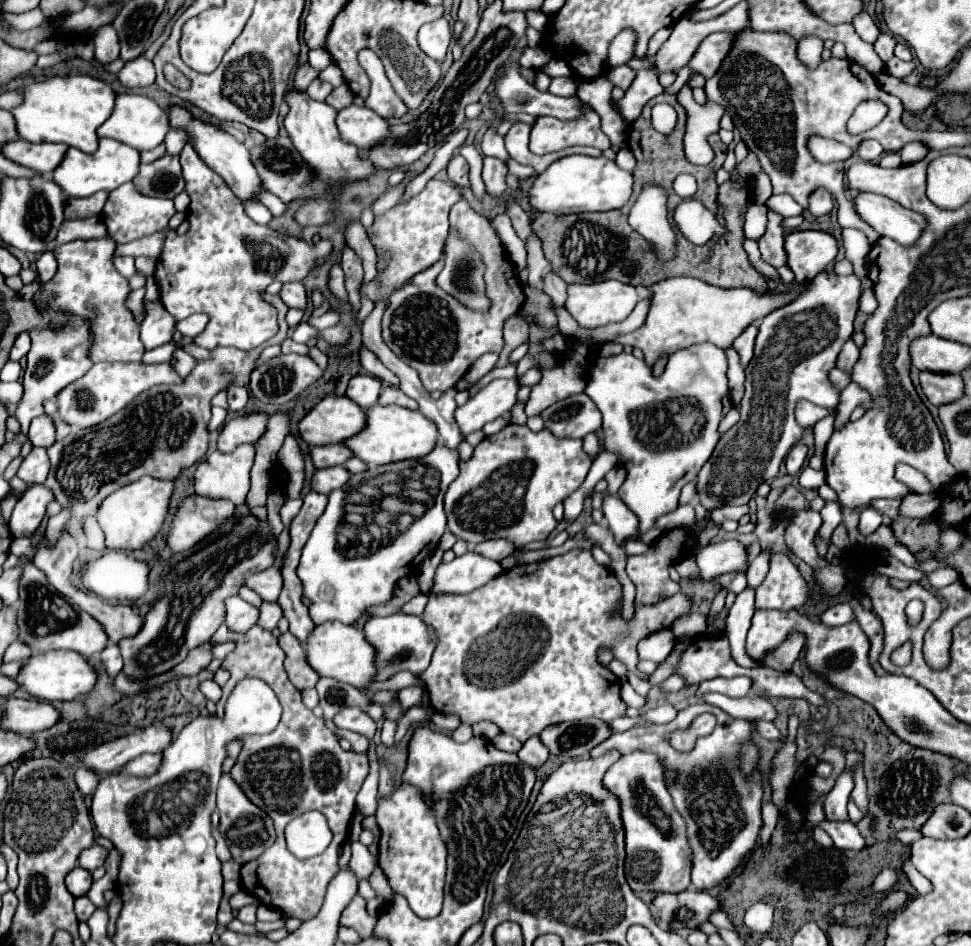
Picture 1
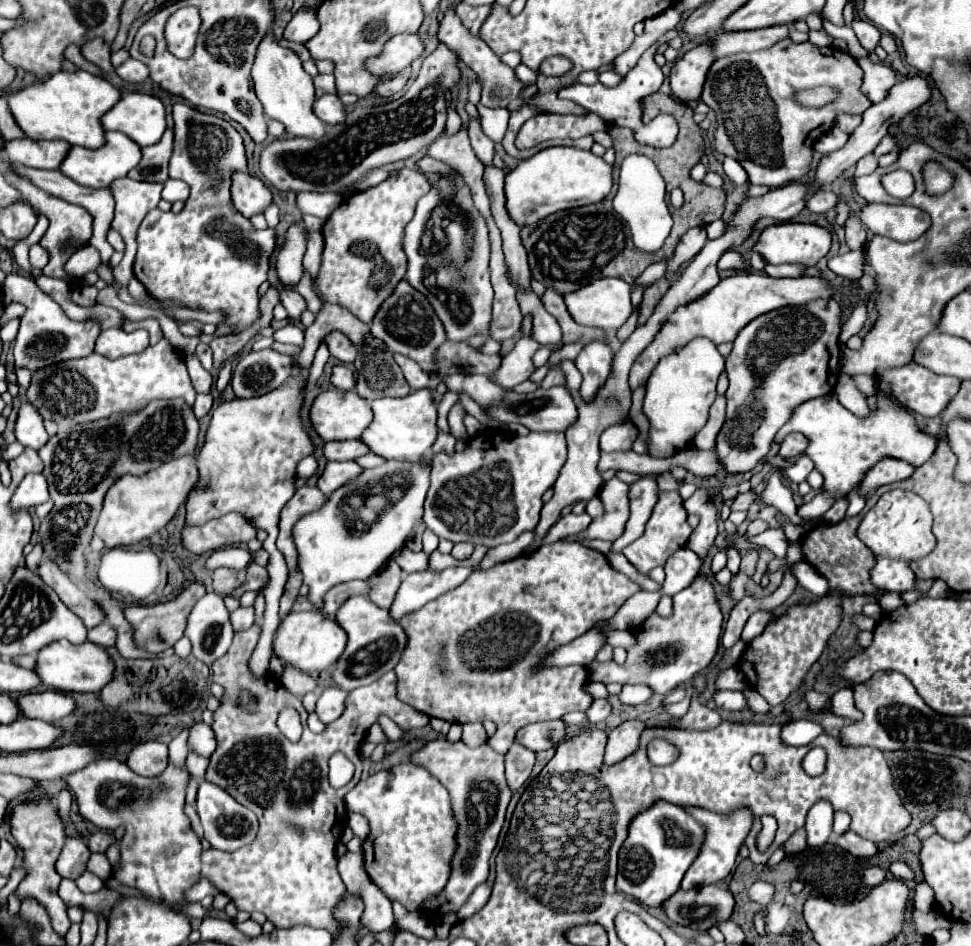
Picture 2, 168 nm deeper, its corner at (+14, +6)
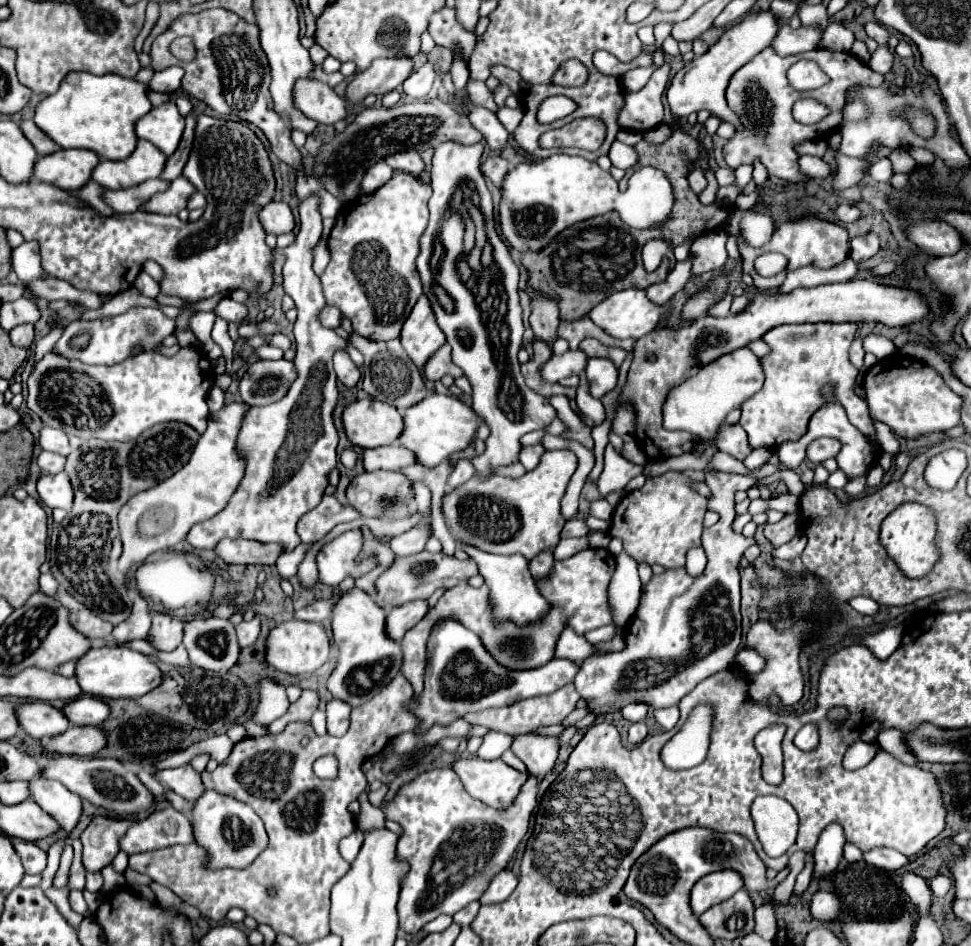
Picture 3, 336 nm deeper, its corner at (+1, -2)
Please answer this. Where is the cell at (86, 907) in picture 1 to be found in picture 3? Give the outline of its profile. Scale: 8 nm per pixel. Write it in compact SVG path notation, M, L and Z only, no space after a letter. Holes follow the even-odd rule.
M73 889L73 891L69 893L69 903L71 903L71 907L73 907L77 913L81 913L83 917L87 915L87 903L85 903L83 891L77 891L77 889Z

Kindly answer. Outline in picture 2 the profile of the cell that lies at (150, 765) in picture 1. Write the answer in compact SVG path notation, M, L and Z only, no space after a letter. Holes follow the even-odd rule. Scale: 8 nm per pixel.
M160 741L140 743L134 747L134 751L130 751L126 763L142 777L160 775L168 767L168 747Z

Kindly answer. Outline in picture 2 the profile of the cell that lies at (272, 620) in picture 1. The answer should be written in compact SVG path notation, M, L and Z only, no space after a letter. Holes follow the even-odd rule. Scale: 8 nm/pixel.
M238 607L232 615L230 615L230 623L234 627L234 631L242 631L254 625L254 607Z

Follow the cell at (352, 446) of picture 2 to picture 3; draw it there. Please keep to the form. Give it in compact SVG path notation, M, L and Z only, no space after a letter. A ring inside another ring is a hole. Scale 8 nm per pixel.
M385 445L385 447L375 447L375 449L365 449L361 455L361 463L365 471L377 471L377 469L397 471L399 467L413 465L415 455L411 455L411 451L403 447Z

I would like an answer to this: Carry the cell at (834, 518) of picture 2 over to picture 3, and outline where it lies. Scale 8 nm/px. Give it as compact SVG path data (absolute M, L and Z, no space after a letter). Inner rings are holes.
M857 477L857 479L851 479L847 485L845 485L845 495L849 497L849 499L855 499L855 497L859 497L863 491L865 491L865 477Z

